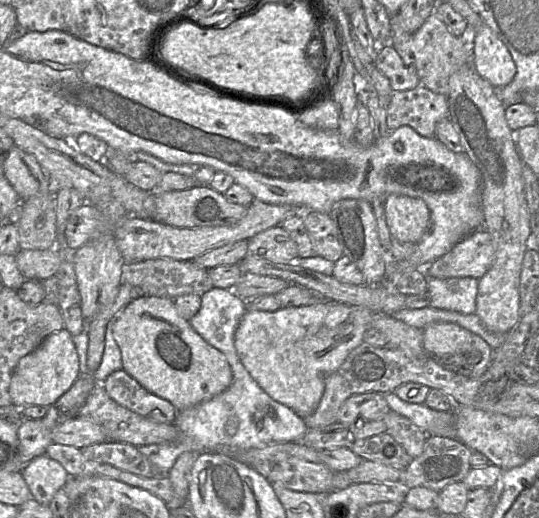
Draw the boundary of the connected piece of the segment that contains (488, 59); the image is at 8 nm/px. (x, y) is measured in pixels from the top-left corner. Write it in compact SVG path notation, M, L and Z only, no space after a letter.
M486 25L468 33L471 64L476 72L497 89L508 85L516 74L515 62L505 44Z

